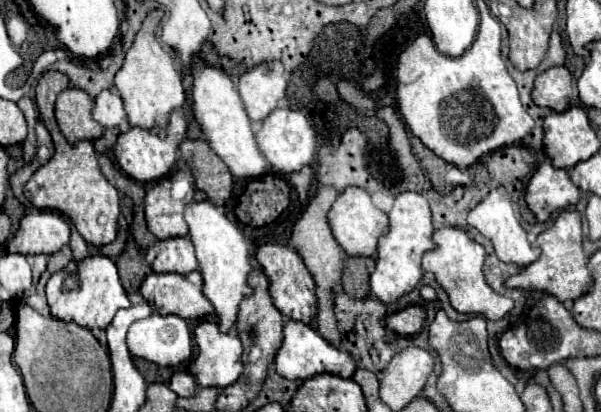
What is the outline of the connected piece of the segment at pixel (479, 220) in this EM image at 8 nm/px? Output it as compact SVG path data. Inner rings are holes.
M498 187L494 191L490 191L490 195L470 211L468 225L476 227L486 239L492 241L498 259L504 261L504 263L514 263L518 267L528 267L532 261L536 261L540 257L540 249L530 245L526 231L518 223L518 219L514 215L514 209L512 209L512 201L510 201L504 187Z

